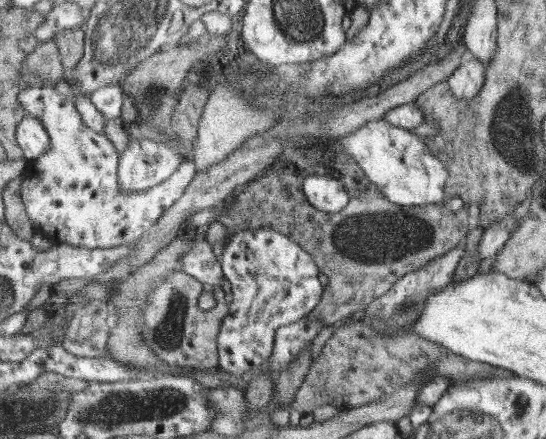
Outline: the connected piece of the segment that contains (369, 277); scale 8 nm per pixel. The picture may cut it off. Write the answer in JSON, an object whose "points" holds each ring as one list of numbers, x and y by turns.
{"points":[[281,170,281,174,270,171,267,174,266,171,247,183,238,196,230,197,233,208,229,209,229,214,221,213,220,223,226,224,234,233,244,228,269,230,275,227,313,255,320,272,328,276,330,283,325,287,320,304,306,317,317,318,327,326,362,313,405,274,458,248,465,248,466,254,457,267,453,284,477,274,481,262,479,243,485,226,478,225,469,230,467,209,451,211,447,204,406,207,391,204,382,193,369,190,359,198,352,198,343,211,328,213,308,202,305,179,301,174,291,174,287,170]]}

